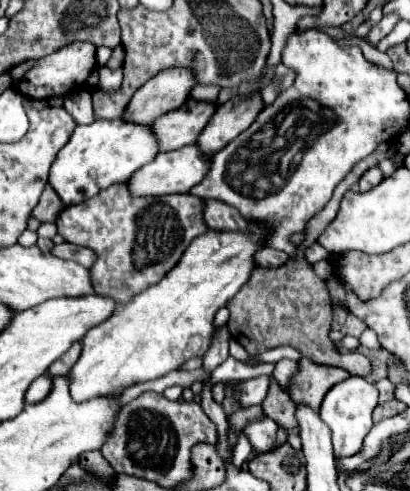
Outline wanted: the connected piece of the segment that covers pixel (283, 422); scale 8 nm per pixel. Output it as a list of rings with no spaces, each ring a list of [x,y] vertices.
[[[271,376],[271,386],[267,392],[267,398],[263,400],[263,410],[281,428],[293,428],[295,426],[295,404],[283,392],[283,388],[275,380],[275,376]]]

